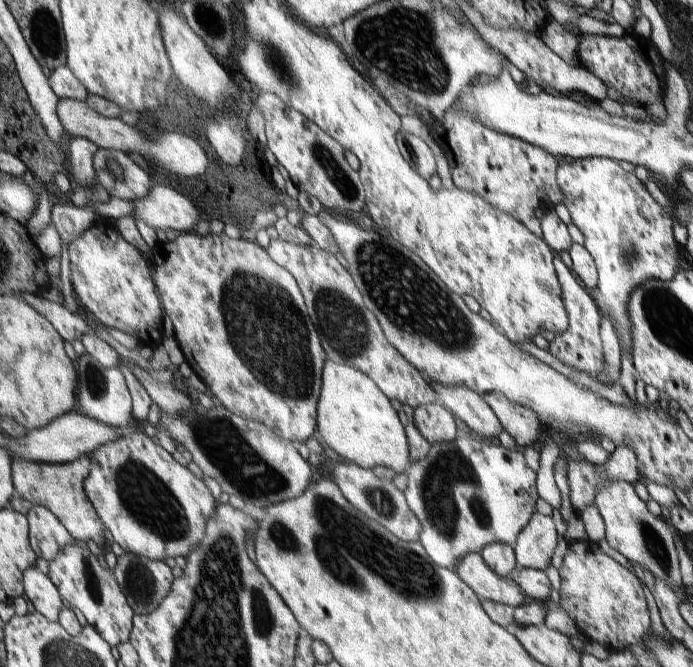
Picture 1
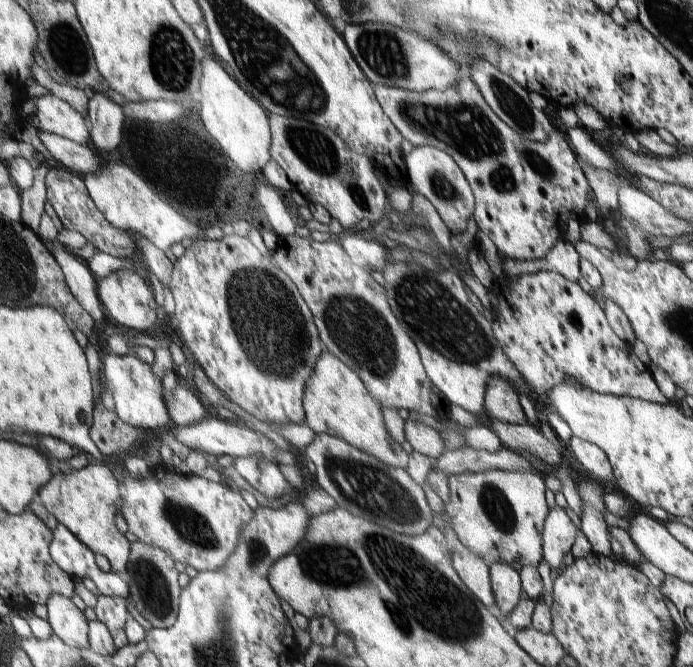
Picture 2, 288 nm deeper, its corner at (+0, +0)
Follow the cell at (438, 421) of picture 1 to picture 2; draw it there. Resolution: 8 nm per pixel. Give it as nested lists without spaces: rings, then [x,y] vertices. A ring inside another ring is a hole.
[[[405,420],[405,438],[413,452],[419,452],[431,460],[437,460],[445,452],[445,442],[437,430],[431,430],[419,420]]]

